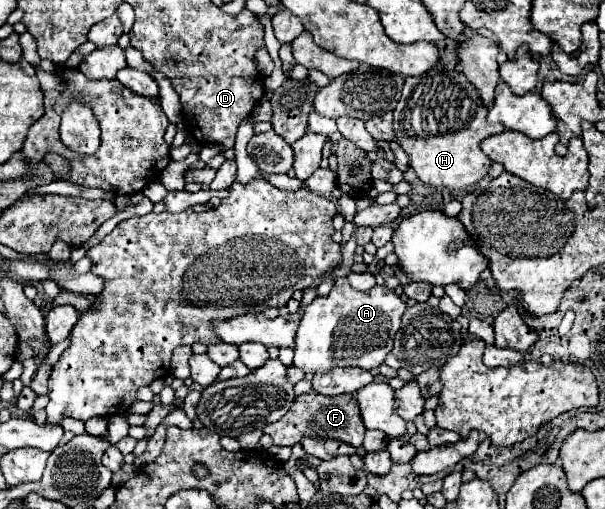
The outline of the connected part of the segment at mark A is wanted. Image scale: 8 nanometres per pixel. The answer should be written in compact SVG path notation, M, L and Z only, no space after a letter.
M337 278L327 296L315 298L305 308L295 338L297 350L293 366L303 372L327 372L337 366L377 368L391 352L405 308L407 304L385 286L373 286L367 292L359 292L349 286L347 278Z

